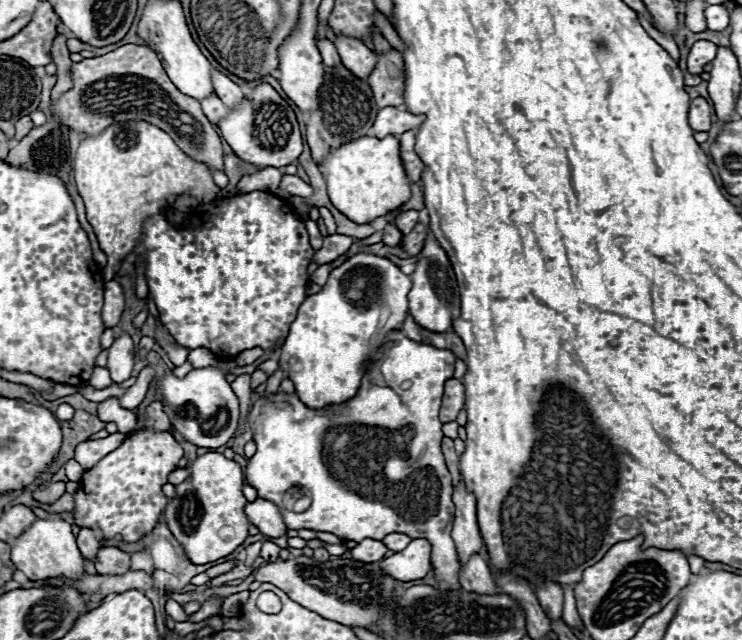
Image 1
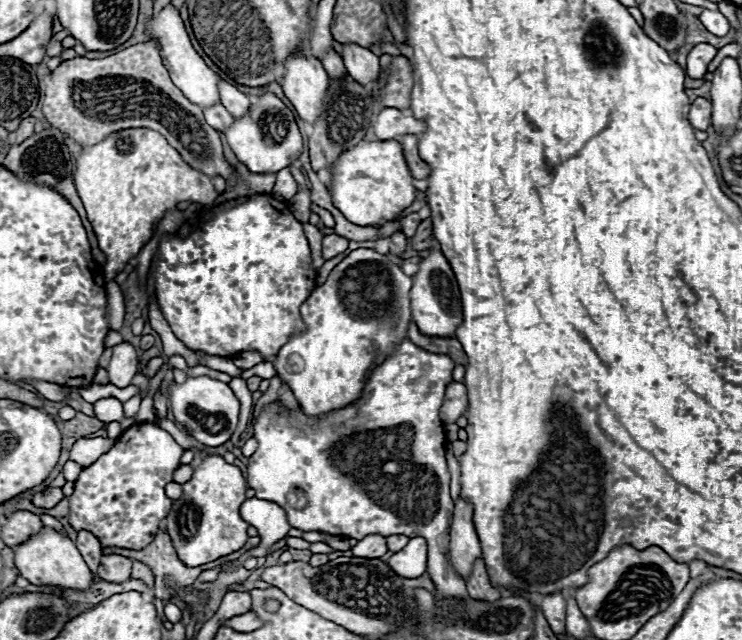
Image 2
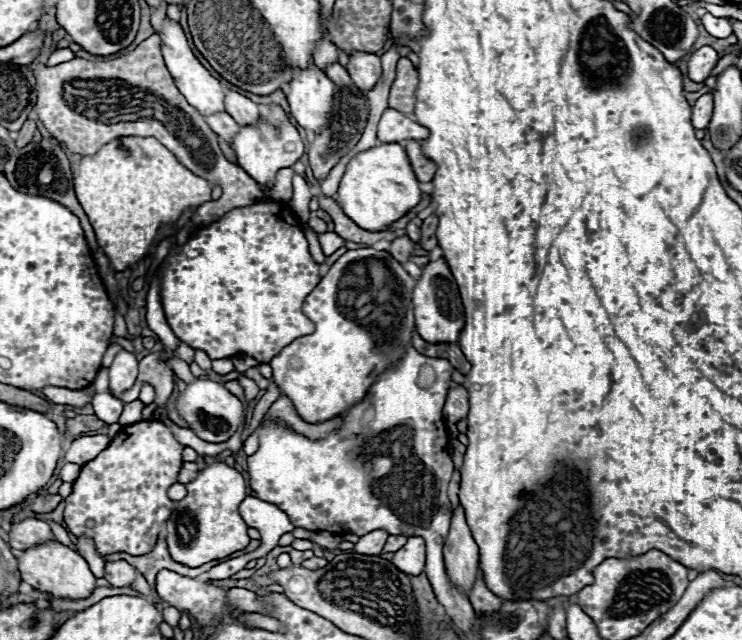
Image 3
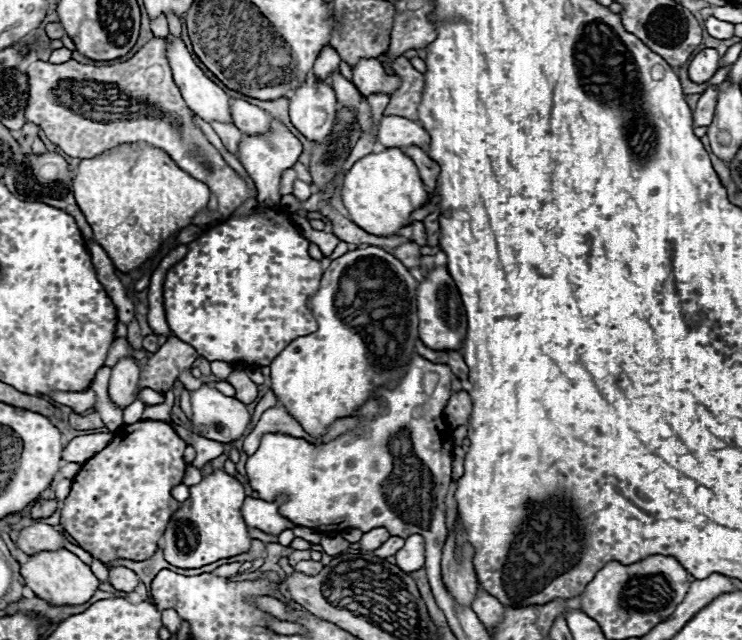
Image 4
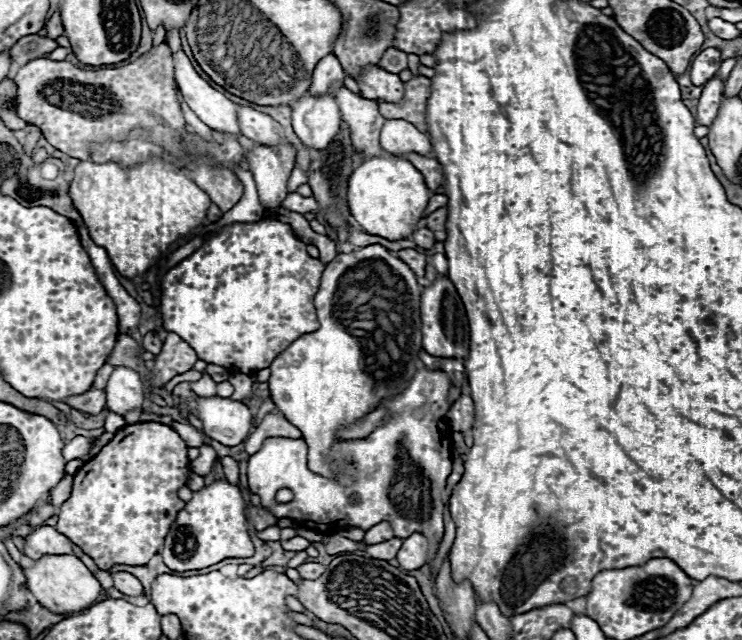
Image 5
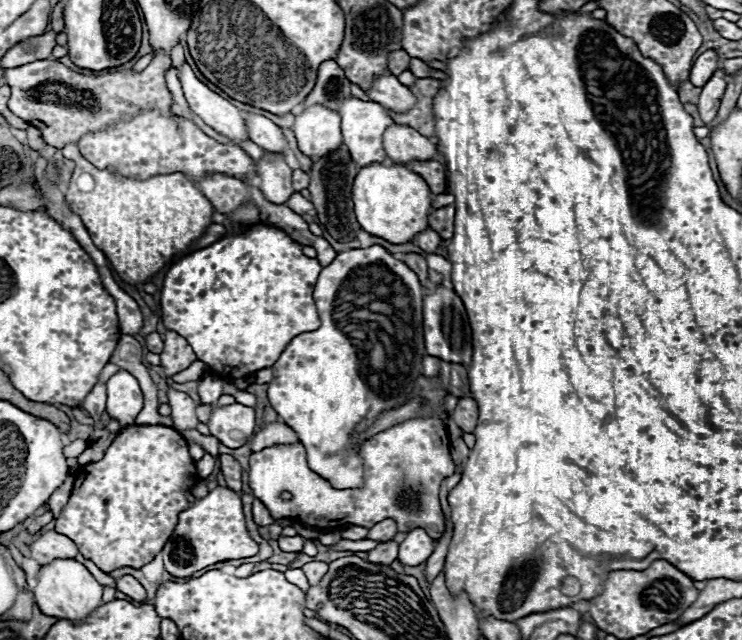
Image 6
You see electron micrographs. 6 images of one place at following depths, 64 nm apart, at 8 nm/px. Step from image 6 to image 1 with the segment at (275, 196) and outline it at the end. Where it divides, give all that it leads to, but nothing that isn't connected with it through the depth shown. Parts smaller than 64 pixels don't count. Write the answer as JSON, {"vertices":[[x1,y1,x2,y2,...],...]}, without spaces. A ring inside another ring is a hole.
{"vertices":[[260,82,250,98,244,98,244,104,240,104,240,108,230,110,228,116,218,124,218,128,234,154,256,168,284,168,302,154,302,138,296,114,288,106,288,102,282,100,278,92,266,82]]}

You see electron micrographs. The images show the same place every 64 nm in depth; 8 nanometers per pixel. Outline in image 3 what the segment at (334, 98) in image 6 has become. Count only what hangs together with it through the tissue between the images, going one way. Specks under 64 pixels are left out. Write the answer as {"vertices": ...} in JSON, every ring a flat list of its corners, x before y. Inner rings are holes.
{"vertices":[[324,36,318,44,316,44,316,52,314,52,314,64,326,72,326,68,330,64,338,62,338,48]]}

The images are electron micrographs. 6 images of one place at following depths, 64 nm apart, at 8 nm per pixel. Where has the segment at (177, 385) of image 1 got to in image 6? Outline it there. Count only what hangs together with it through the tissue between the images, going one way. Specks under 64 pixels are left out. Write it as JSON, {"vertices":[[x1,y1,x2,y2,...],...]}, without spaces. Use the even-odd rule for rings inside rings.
{"vertices":[[238,402,216,408,210,416,208,428,210,434,216,436,224,446,240,448,254,436,254,428,256,428,254,408,242,406]]}

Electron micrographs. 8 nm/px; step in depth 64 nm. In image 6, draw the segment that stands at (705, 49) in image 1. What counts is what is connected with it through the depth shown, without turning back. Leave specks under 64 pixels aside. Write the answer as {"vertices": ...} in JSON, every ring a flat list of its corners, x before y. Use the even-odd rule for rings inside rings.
{"vertices":[[708,50,708,52,700,54,700,56,696,58,694,66,692,66,690,82,692,82,694,86,702,88,702,86,710,80,712,72,716,72,716,68,718,68,718,54,716,54,714,50]]}

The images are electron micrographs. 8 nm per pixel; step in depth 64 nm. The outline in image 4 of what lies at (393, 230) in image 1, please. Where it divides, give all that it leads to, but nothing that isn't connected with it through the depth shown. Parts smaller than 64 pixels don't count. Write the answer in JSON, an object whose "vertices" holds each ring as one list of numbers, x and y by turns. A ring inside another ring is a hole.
{"vertices":[[414,242,402,244,392,250,392,254,407,268,420,268,420,246]]}

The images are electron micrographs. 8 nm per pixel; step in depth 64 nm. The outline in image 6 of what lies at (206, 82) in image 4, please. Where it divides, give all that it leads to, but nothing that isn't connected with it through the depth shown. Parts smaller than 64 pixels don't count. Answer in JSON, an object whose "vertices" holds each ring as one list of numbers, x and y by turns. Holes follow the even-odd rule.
{"vertices":[[184,64,178,76,180,76,188,106,204,120,206,126,226,136,234,146,240,146,242,140,250,140,246,130,246,120,236,106,232,106,228,100,224,100,222,96,212,92,206,84,202,84,194,76,188,64]]}

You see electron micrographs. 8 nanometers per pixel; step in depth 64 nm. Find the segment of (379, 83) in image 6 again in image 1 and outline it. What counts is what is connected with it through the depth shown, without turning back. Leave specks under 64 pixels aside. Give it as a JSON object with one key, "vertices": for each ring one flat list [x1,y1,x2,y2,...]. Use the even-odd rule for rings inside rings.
{"vertices":[[336,36,334,40,338,52,340,52,340,58,342,58,342,64,360,80,368,80,368,76,372,74,372,70,376,68,376,54,366,48,360,40,356,38,350,38,350,36]]}

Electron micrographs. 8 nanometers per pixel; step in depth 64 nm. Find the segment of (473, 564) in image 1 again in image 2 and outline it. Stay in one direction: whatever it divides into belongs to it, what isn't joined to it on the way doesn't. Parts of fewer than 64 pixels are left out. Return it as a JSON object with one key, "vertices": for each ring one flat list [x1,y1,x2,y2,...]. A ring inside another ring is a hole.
{"vertices":[[476,560,474,570,472,570,472,576,466,580,466,586,468,586,468,594,470,594,472,600,496,602,496,600,502,598,502,594,496,588,492,588,492,584,488,580,484,560]]}

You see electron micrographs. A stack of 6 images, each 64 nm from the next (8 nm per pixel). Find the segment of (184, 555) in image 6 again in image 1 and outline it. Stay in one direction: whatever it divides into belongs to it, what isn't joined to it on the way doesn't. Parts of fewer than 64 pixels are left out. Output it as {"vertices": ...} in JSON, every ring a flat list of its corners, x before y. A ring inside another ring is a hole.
{"vertices":[[218,452,198,456,188,470,190,478,176,486,178,496,170,498,164,518,186,558,192,564,208,564,232,554,248,538,250,522,244,514,248,500,242,494,244,476,234,460,228,460]]}

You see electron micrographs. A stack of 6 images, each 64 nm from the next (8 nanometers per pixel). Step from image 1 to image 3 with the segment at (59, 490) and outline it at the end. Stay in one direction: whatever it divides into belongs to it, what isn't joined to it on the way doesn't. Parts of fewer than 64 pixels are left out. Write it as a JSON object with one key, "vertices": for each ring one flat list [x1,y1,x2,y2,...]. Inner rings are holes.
{"vertices":[[46,494,46,496,38,496,36,500,34,500,34,504,32,504,32,510,36,512,36,514,46,514,46,512,52,512,56,506,58,506,58,502,60,502,62,498,58,496,58,494]]}

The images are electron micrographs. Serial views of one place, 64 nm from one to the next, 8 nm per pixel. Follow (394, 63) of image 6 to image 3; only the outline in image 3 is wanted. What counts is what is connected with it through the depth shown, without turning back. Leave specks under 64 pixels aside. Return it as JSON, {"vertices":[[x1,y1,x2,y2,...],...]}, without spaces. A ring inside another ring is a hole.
{"vertices":[[400,58,396,64,396,80,390,88,390,108,412,114,418,90,418,70,408,58]]}

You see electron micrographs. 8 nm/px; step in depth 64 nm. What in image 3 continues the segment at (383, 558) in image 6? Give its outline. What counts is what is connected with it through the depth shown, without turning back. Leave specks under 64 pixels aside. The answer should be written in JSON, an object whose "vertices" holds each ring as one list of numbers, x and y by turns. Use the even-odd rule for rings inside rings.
{"vertices":[[388,536,388,540,386,540,386,544,384,544,384,548,382,548,382,554,386,554,386,552,396,552,396,550,400,550,404,544,406,544,406,536]]}

